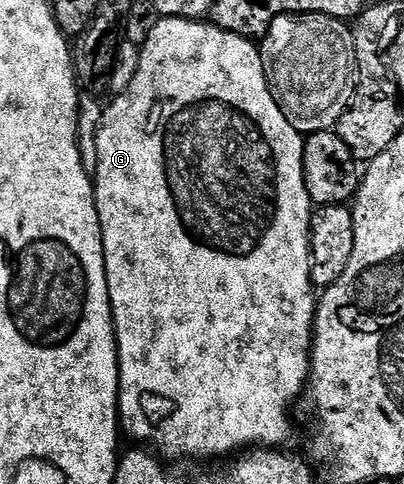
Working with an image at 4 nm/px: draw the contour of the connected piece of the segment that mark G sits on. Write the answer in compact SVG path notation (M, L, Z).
M169 16L169 17L167 17L167 18L161 18L161 19L160 19L160 21L159 21L159 22L158 22L158 26L154 26L154 30L153 30L153 31L152 31L152 33L151 33L151 34L150 34L150 38L146 38L146 42L145 42L145 43L144 43L144 45L142 45L142 47L141 47L141 48L140 48L140 61L139 61L139 62L138 62L138 70L137 70L137 71L136 71L136 73L135 73L135 74L134 74L134 82L130 82L130 86L129 86L129 87L128 87L128 89L127 89L127 90L125 90L125 91L124 91L124 92L121 92L121 93L119 93L119 95L117 95L117 96L116 96L116 97L115 97L115 99L116 99L116 101L114 101L114 102L113 102L113 104L112 104L112 105L110 105L110 106L108 106L108 105L107 105L107 107L105 107L105 108L104 108L104 109L103 109L103 116L102 116L102 118L101 118L101 122L100 122L100 128L99 128L99 129L98 129L98 130L97 130L97 138L96 138L96 140L97 140L97 170L96 170L96 172L95 172L95 175L94 175L94 187L95 187L95 190L96 190L96 209L97 209L97 210L98 210L98 222L99 222L99 223L100 223L100 225L101 225L101 226L102 226L102 242L103 242L103 243L104 243L104 265L105 265L105 266L106 266L106 282L107 282L107 283L108 283L108 293L109 293L109 294L110 294L110 306L111 306L111 307L112 307L112 321L113 321L113 322L114 322L114 326L115 326L115 327L116 327L116 349L117 349L117 350L118 350L118 354L119 354L119 355L120 355L120 410L119 410L119 413L118 413L118 415L119 415L119 417L120 417L120 423L121 423L121 425L122 425L122 428L123 428L123 431L124 431L124 432L125 432L125 433L127 433L127 435L128 435L128 432L129 432L129 434L130 434L130 435L132 435L132 436L133 436L133 438L134 438L134 439L136 439L136 441L135 441L135 443L136 443L136 444L137 444L137 445L140 445L140 446L151 446L151 447L152 447L152 448L153 448L153 449L155 449L155 451L156 451L156 452L157 452L157 453L159 453L159 455L160 455L160 456L161 456L161 457L164 457L164 458L167 458L167 459L168 459L168 460L169 460L169 461L172 461L172 460L212 460L212 459L214 459L214 458L215 458L215 456L228 456L228 455L229 455L229 456L228 456L228 457L231 457L231 456L232 456L232 455L233 455L233 454L236 454L236 453L239 453L239 452L240 452L240 451L241 451L241 450L248 450L248 449L251 449L251 448L252 448L252 447L253 447L253 446L284 446L284 443L286 443L286 442L287 442L287 440L288 440L288 431L290 431L290 430L291 430L291 428L292 428L292 424L291 424L291 422L290 422L290 421L288 421L288 411L290 411L290 410L291 410L291 408L292 408L292 403L294 403L294 402L295 402L295 400L296 400L296 399L298 399L298 398L299 398L299 396L300 396L300 391L302 391L302 390L303 390L303 388L304 388L304 391L305 391L305 388L306 388L306 385L307 385L307 384L308 384L308 383L309 383L309 380L310 380L310 361L311 361L311 358L312 358L312 326L313 326L313 324L315 324L315 323L316 323L316 305L317 305L317 303L318 303L318 296L317 296L317 293L316 293L316 292L315 292L315 291L314 291L314 289L313 289L313 287L312 287L312 251L311 251L311 250L310 250L310 230L311 230L311 229L312 229L312 214L313 214L313 211L314 211L314 205L313 205L313 203L312 203L312 200L311 200L311 198L310 198L310 194L308 194L308 193L307 193L307 190L306 190L306 182L305 182L305 181L304 181L304 172L303 172L303 150L304 150L304 141L305 141L305 137L304 137L304 136L303 136L303 135L302 135L302 134L301 134L301 132L300 132L300 131L298 131L298 130L297 130L297 129L296 129L296 128L295 128L295 127L294 127L294 126L290 126L290 122L286 122L286 118L285 118L285 117L284 117L284 115L283 115L283 114L282 114L282 110L281 110L281 109L280 109L280 107L279 107L279 106L278 106L278 102L274 102L274 98L273 98L273 97L272 97L272 91L270 91L270 89L269 89L269 88L268 88L268 79L266 79L266 77L264 77L264 63L263 63L263 62L262 62L262 58L261 58L261 57L260 57L260 50L259 50L259 47L257 47L257 45L256 45L256 44L255 44L255 43L253 43L253 41L252 41L252 40L251 40L251 39L249 39L249 37L246 37L246 36L239 36L239 35L238 35L238 34L234 34L234 33L233 33L233 32L226 32L226 31L224 31L224 30L222 30L222 29L221 29L221 28L218 28L218 27L216 27L216 25L215 25L215 24L213 24L213 23L211 23L211 22L201 22L201 21L200 21L200 20L199 20L199 19L196 19L196 18L181 18L181 17L179 17L179 16Z

